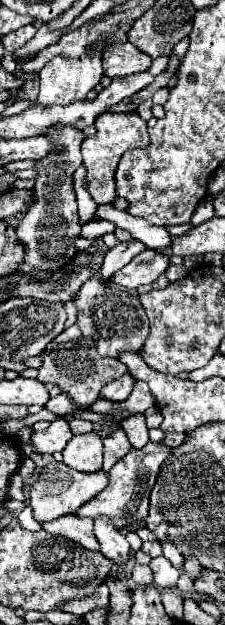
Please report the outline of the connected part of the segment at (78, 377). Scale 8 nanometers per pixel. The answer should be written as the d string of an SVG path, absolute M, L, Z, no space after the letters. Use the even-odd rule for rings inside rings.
M77 324L63 330L55 340L47 344L47 348L41 354L41 368L39 368L37 380L43 384L59 386L59 390L69 394L73 402L77 402L79 406L87 406L99 398L99 392L105 384L127 374L127 368L117 358L99 356L95 342L91 338L83 338L83 336L73 338L73 332L81 332Z

